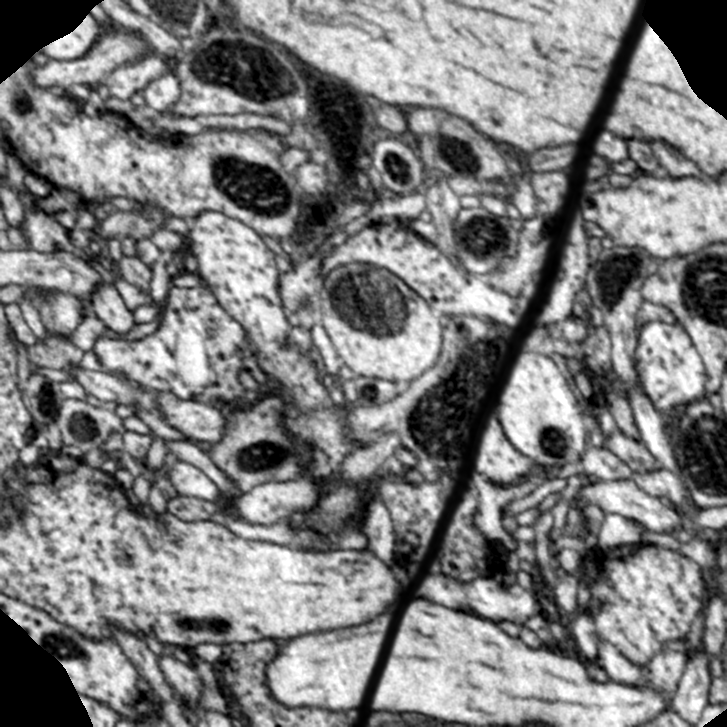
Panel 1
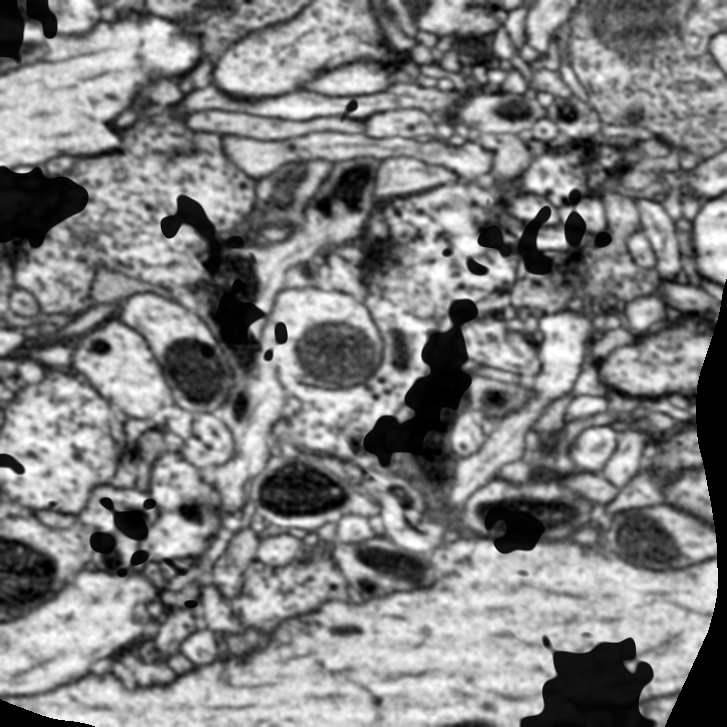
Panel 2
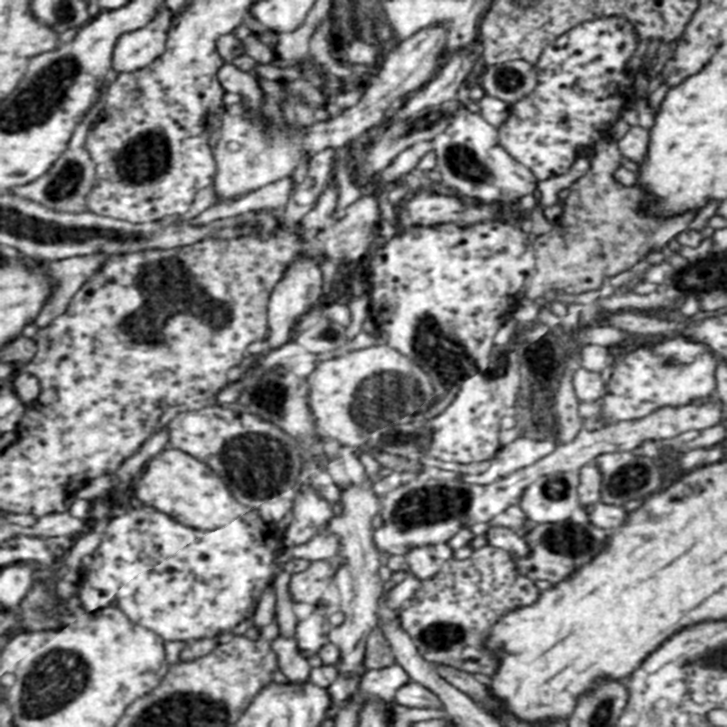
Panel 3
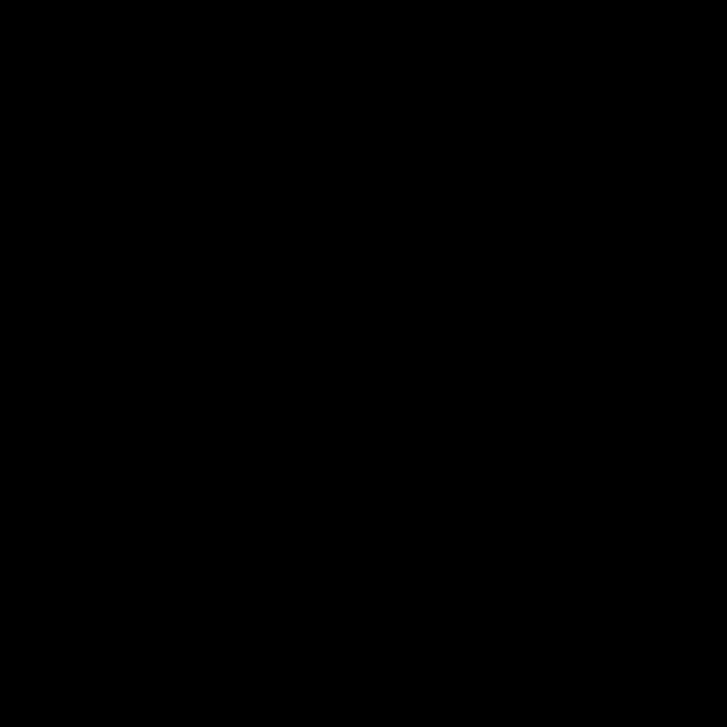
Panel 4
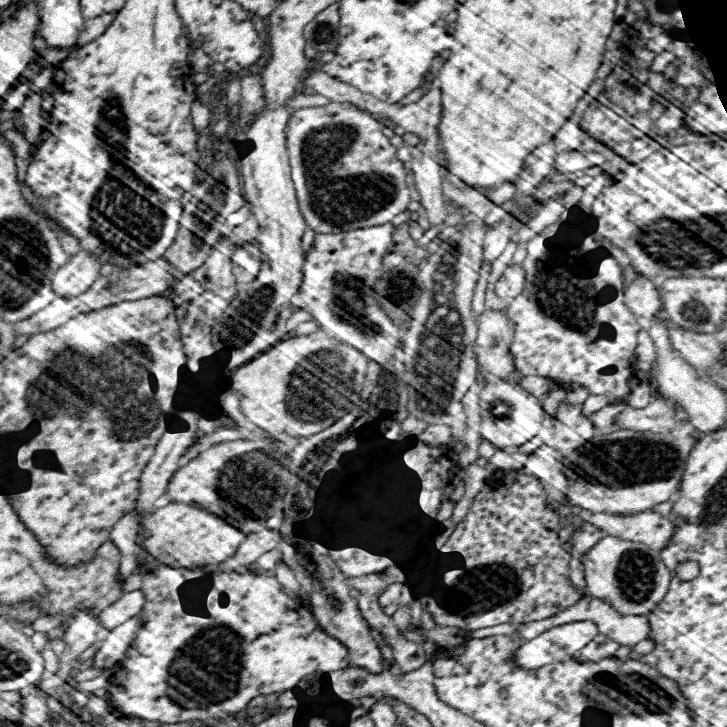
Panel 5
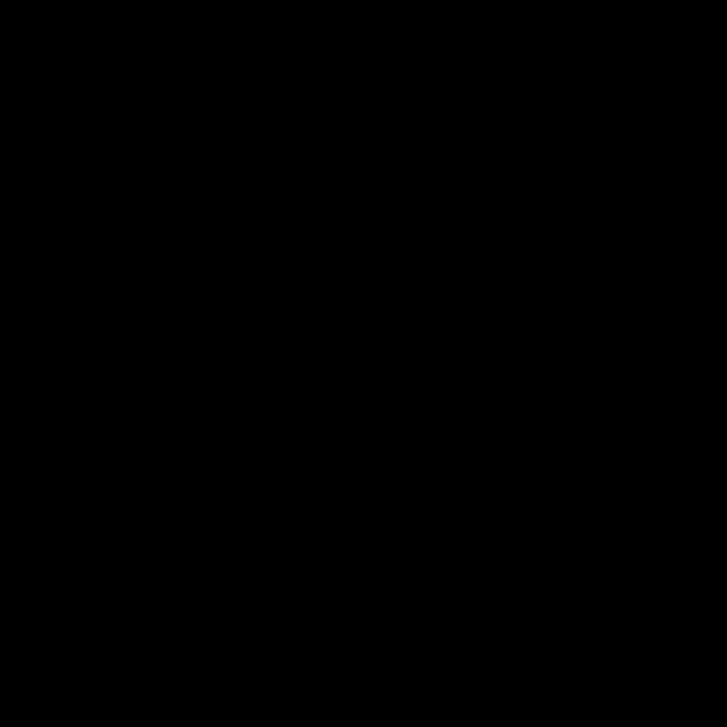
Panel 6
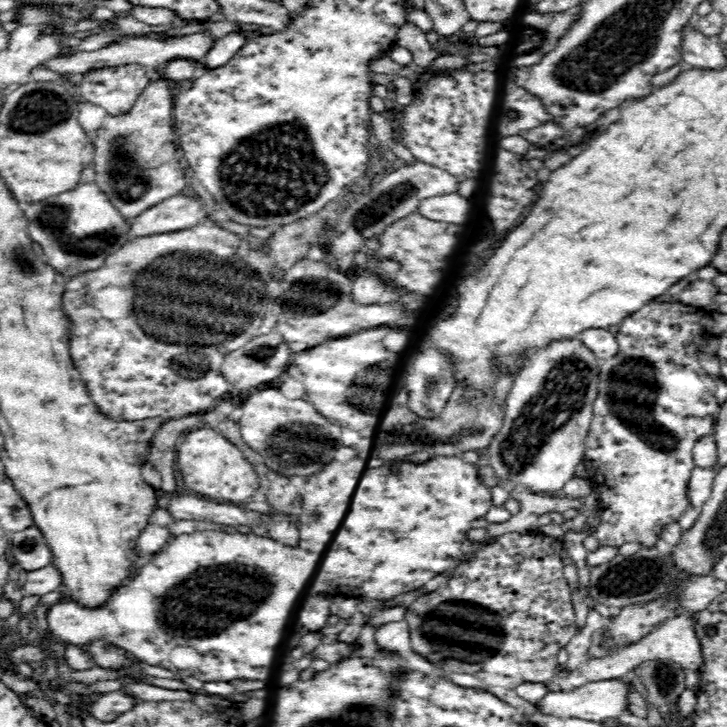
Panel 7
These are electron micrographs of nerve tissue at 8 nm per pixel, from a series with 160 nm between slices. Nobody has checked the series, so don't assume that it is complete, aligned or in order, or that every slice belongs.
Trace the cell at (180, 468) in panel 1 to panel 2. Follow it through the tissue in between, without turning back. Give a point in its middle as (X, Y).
(408, 124)

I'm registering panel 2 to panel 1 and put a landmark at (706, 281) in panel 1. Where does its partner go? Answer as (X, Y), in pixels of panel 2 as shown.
(44, 566)

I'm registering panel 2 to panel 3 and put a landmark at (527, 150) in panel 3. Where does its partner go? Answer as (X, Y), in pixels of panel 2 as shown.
(558, 174)

